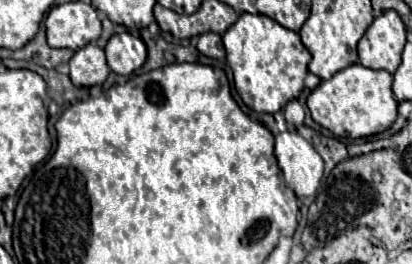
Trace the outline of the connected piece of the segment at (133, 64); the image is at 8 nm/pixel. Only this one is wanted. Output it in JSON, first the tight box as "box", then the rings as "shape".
{"box":[105,32,147,74],"shape":[[[129,32],[113,34],[105,46],[107,64],[117,74],[133,74],[147,58],[147,47],[140,37]]]}

